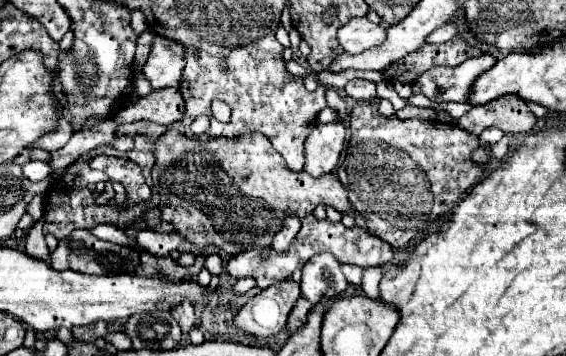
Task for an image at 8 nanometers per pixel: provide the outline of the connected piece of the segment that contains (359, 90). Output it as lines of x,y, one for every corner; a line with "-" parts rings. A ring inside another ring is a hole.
351,80
343,90
349,98
359,102
369,102
375,98
375,84
369,80

